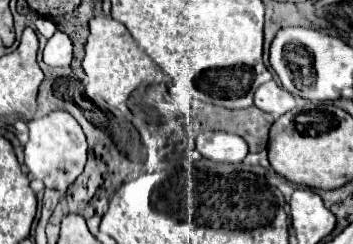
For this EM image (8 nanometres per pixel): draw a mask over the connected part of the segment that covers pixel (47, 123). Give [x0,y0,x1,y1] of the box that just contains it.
[25,111,87,193]

